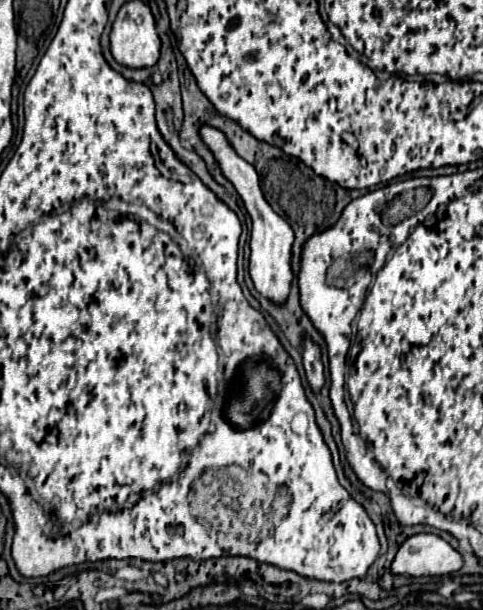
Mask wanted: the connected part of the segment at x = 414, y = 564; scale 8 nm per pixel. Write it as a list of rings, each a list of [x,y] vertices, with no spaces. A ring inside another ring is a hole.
[[[418,533],[398,547],[390,571],[392,575],[434,577],[454,573],[460,567],[462,555],[450,543],[432,533]]]

